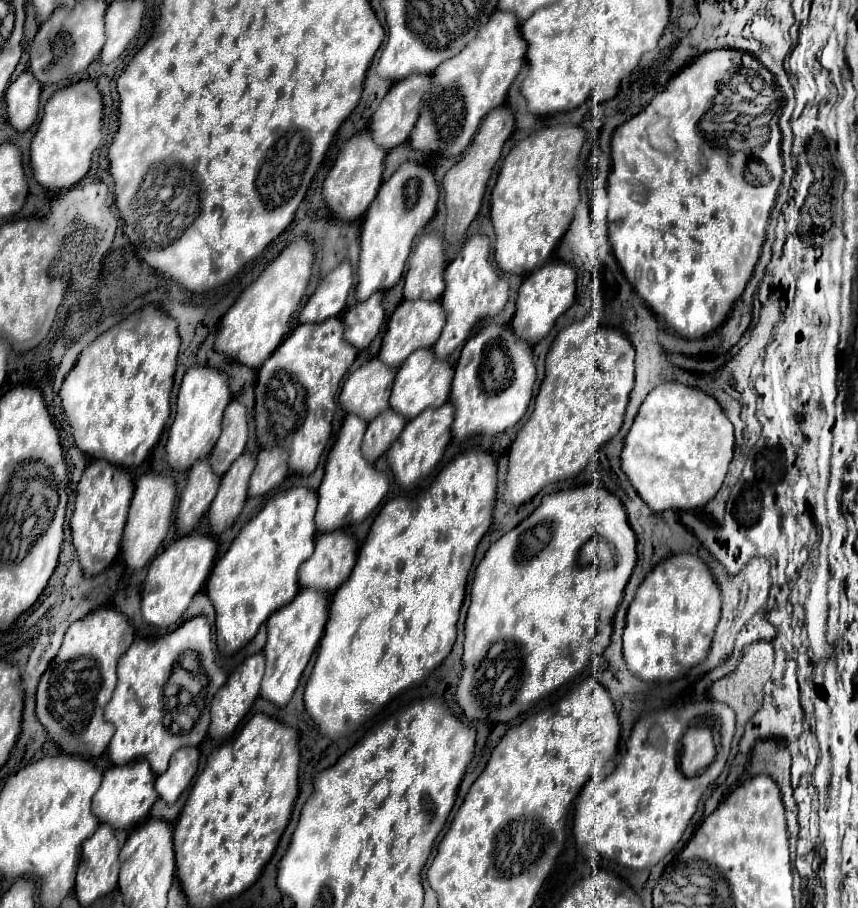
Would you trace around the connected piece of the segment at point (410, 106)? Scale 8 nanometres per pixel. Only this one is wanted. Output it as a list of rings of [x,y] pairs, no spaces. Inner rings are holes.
[[[411,74],[405,80],[399,80],[393,84],[393,88],[387,92],[387,96],[383,98],[383,102],[379,104],[379,108],[375,110],[375,114],[371,116],[371,134],[375,138],[375,142],[379,146],[383,146],[385,150],[391,150],[403,142],[409,140],[411,130],[415,128],[417,120],[419,120],[419,104],[421,98],[431,92],[433,88],[433,78],[431,74]]]

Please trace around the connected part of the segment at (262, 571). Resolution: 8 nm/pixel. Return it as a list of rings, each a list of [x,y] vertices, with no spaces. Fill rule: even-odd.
[[[293,486],[275,494],[265,508],[243,526],[223,558],[217,560],[207,582],[207,596],[217,612],[215,642],[221,654],[229,656],[245,646],[257,634],[259,626],[299,592],[299,566],[315,548],[315,510],[315,490]]]

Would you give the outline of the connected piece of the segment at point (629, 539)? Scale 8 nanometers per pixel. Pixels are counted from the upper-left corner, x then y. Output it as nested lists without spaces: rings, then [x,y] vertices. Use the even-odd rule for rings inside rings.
[[[587,484],[543,496],[533,514],[493,542],[481,564],[475,568],[471,606],[465,620],[463,674],[455,692],[457,702],[533,704],[571,680],[583,666],[588,666],[589,663],[585,662],[590,662],[590,656],[601,654],[609,646],[613,616],[623,600],[625,584],[637,562],[635,546],[637,538],[627,522],[621,500],[605,488]],[[497,642],[501,644],[501,668],[497,668]],[[489,684],[495,684],[493,692],[489,692],[489,698],[477,700],[475,692],[485,694],[485,686]]]

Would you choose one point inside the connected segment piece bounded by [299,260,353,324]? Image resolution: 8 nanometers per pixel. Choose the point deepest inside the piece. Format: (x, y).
(330, 298)

